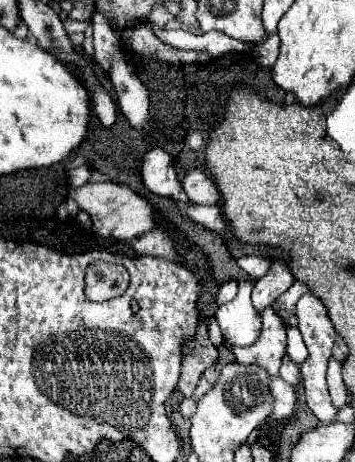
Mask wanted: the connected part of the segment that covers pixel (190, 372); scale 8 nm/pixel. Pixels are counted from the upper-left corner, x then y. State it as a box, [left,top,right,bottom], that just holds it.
[178,319,218,397]

